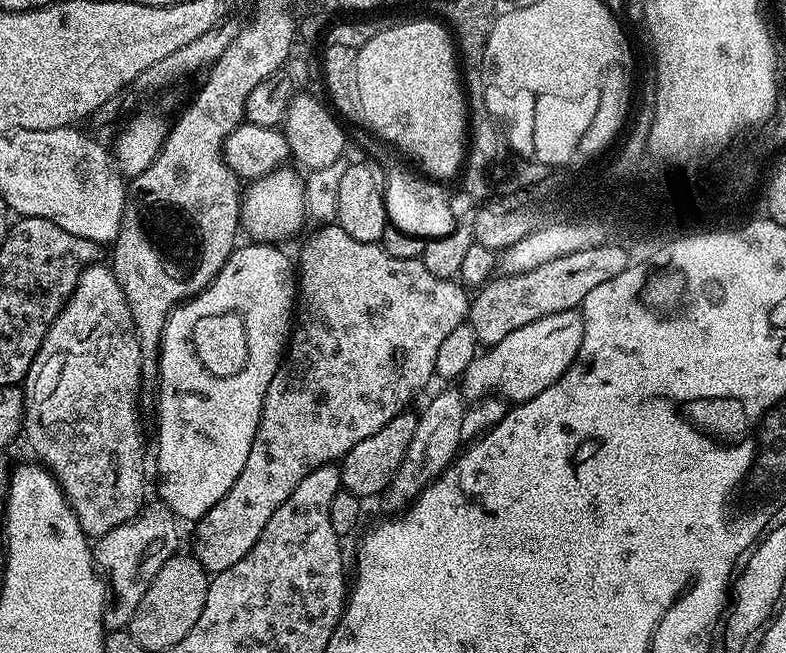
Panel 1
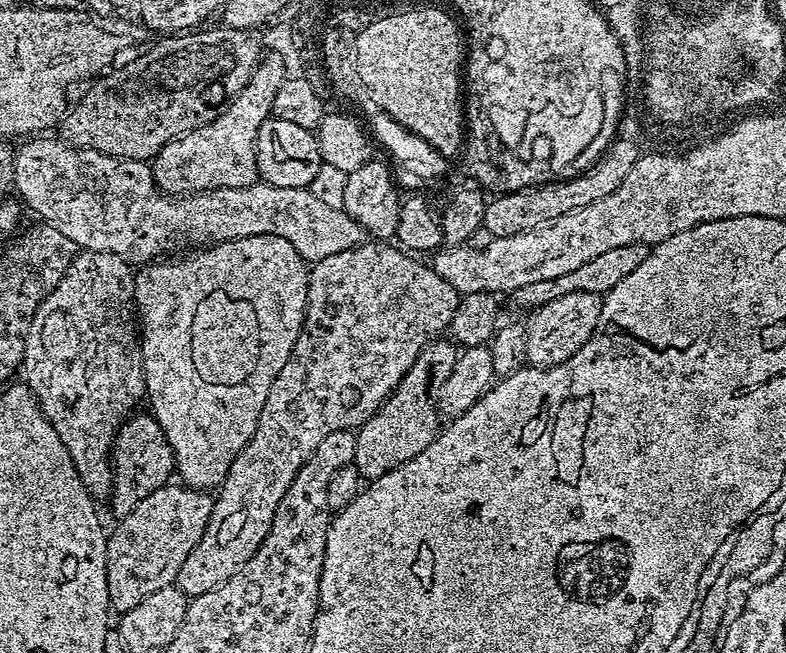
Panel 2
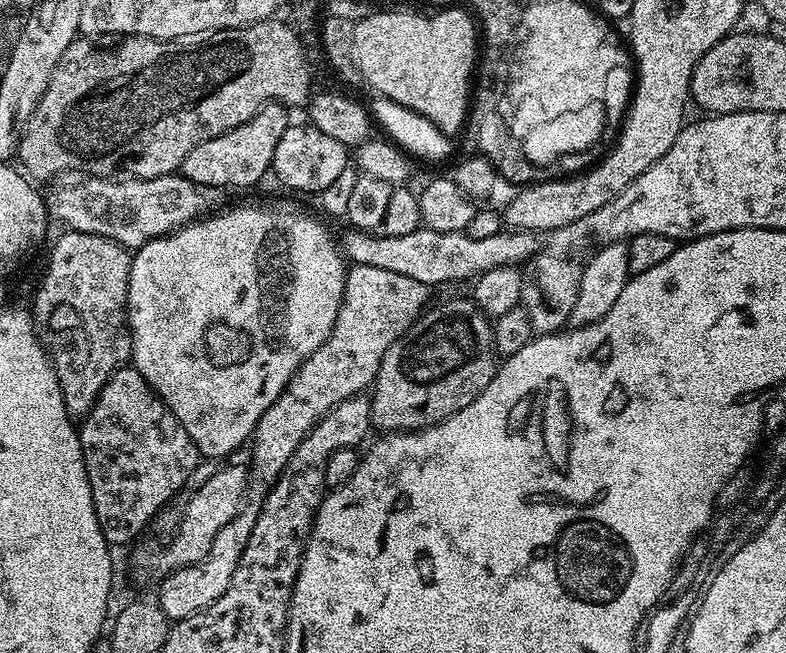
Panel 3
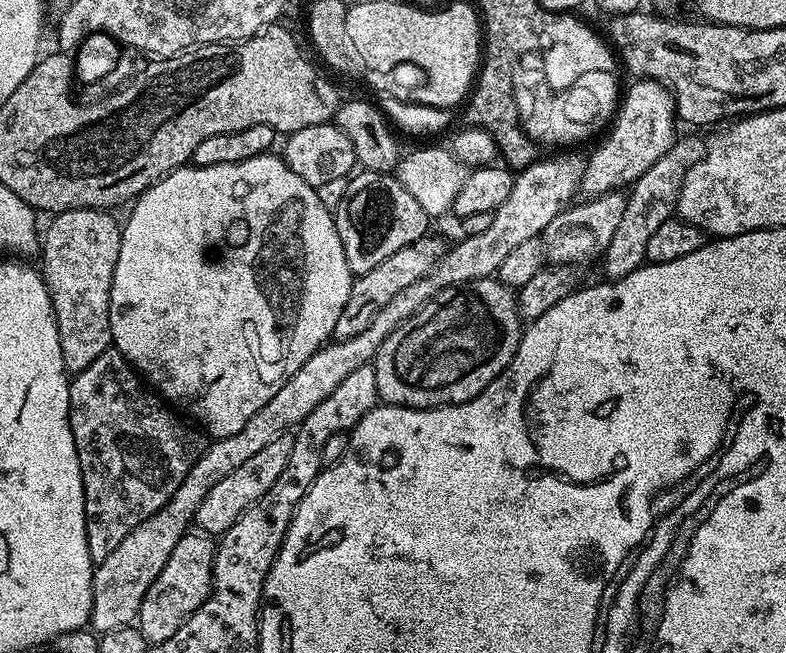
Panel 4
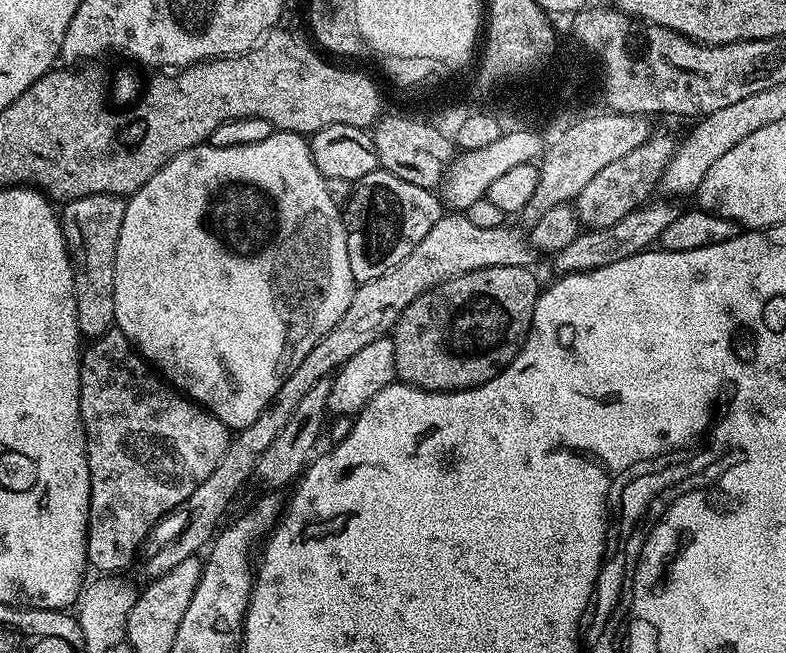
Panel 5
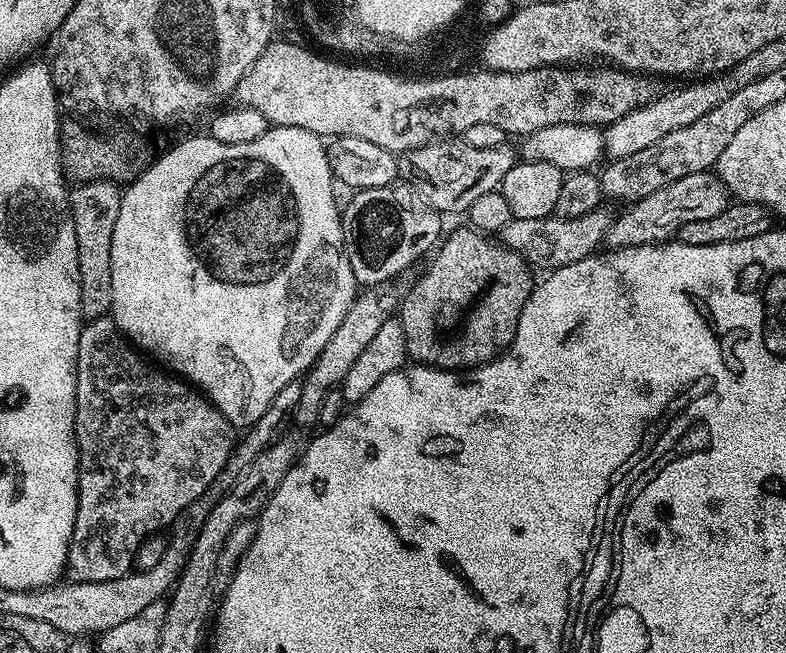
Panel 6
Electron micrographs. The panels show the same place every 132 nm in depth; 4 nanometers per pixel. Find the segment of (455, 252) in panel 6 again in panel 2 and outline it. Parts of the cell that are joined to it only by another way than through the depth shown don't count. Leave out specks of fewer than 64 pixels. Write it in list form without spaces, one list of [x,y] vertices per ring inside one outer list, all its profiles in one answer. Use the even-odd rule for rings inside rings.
[[[451,339],[433,340],[418,356],[414,366],[410,366],[386,402],[382,402],[380,409],[358,429],[354,463],[365,481],[382,478],[382,474],[410,462],[410,458],[422,454],[422,450],[426,450],[430,442],[440,435],[442,415],[437,408],[437,392],[446,378],[450,377],[457,357],[457,345]]]

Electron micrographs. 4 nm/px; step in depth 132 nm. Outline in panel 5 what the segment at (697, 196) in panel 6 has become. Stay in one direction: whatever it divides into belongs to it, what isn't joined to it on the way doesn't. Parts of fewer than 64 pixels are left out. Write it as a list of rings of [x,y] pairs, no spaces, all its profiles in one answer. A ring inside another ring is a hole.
[[[653,199],[633,209],[609,228],[590,228],[581,231],[580,235],[574,238],[574,242],[570,242],[570,246],[555,253],[557,273],[588,272],[591,268],[606,266],[610,262],[618,262],[622,258],[630,258],[634,254],[651,249],[659,241],[662,230],[666,230],[666,226],[670,226],[670,222],[674,222],[674,218],[678,218],[681,211],[677,205],[672,205],[675,203],[671,199],[660,199],[664,200]]]

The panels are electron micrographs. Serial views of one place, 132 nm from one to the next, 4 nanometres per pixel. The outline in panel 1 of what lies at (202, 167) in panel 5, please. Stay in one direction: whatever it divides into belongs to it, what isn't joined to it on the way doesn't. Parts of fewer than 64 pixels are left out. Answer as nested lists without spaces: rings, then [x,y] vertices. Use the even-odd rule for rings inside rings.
[[[272,242],[241,243],[230,254],[230,258],[218,270],[216,277],[196,293],[191,300],[177,304],[164,323],[160,339],[158,357],[158,381],[160,380],[160,397],[156,400],[156,472],[160,475],[159,499],[168,505],[168,509],[176,513],[181,521],[198,522],[216,503],[234,486],[238,474],[242,474],[242,466],[246,466],[246,457],[250,454],[250,446],[254,442],[254,434],[258,430],[258,422],[262,414],[262,406],[266,398],[266,390],[280,369],[280,361],[286,355],[290,333],[294,327],[294,309],[298,304],[298,276],[294,271],[294,260]]]

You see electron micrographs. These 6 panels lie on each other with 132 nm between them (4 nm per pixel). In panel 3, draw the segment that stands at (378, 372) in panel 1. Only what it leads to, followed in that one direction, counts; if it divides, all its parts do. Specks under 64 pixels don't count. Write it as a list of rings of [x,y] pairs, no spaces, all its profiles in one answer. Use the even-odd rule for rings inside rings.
[[[352,264],[344,274],[344,297],[338,310],[338,318],[322,346],[314,350],[303,362],[299,370],[290,378],[290,382],[282,390],[282,394],[262,414],[258,426],[252,431],[250,437],[250,449],[252,448],[252,464],[250,463],[250,487],[246,493],[247,503],[240,509],[240,513],[214,538],[210,550],[205,554],[203,560],[191,564],[185,568],[165,576],[159,581],[160,597],[158,603],[160,609],[168,615],[169,621],[185,620],[194,614],[198,614],[206,606],[218,602],[222,594],[226,594],[226,586],[230,586],[230,578],[242,558],[242,550],[246,550],[246,542],[250,540],[250,534],[254,530],[256,515],[260,512],[260,505],[263,504],[269,488],[275,484],[276,479],[284,473],[284,467],[290,462],[290,454],[298,450],[298,442],[310,434],[312,427],[321,420],[328,411],[342,402],[346,402],[351,396],[361,395],[365,390],[371,389],[376,383],[378,366],[386,354],[386,350],[400,336],[403,336],[422,313],[429,307],[428,292],[429,285],[422,282],[414,282],[414,278],[406,278],[406,274],[394,274],[394,270],[378,270],[378,266],[362,266]]]

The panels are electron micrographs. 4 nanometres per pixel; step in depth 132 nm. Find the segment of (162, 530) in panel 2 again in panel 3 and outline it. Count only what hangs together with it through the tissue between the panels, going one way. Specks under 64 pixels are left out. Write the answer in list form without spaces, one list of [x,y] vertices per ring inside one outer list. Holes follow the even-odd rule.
[[[232,464],[229,468],[217,467],[216,472],[206,478],[195,489],[196,493],[184,504],[184,513],[180,516],[180,525],[172,536],[169,544],[159,548],[156,544],[144,544],[132,556],[132,572],[140,580],[153,580],[159,582],[179,568],[185,568],[203,560],[210,550],[218,530],[230,522],[240,513],[240,509],[246,500],[246,493],[250,487],[250,472],[247,467],[240,464]]]

